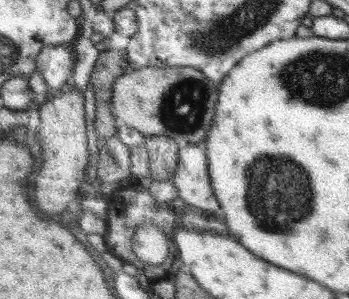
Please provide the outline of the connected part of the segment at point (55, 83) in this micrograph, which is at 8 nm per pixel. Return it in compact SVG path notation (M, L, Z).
M70 43L44 47L39 53L38 67L44 83L50 90L62 90L70 85L73 76L72 68L76 62L76 52L73 53Z

